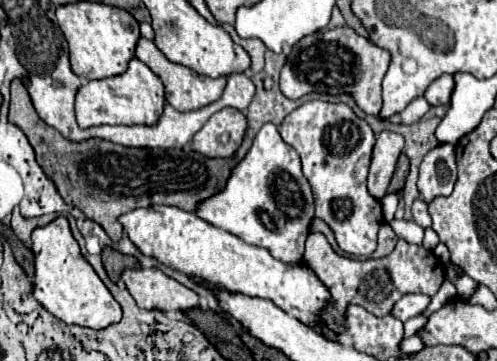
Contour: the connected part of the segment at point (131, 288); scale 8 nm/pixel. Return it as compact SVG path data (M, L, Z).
M158 268L130 270L122 272L122 282L126 284L130 296L140 308L146 310L188 310L198 306L198 294L174 278L168 278Z

